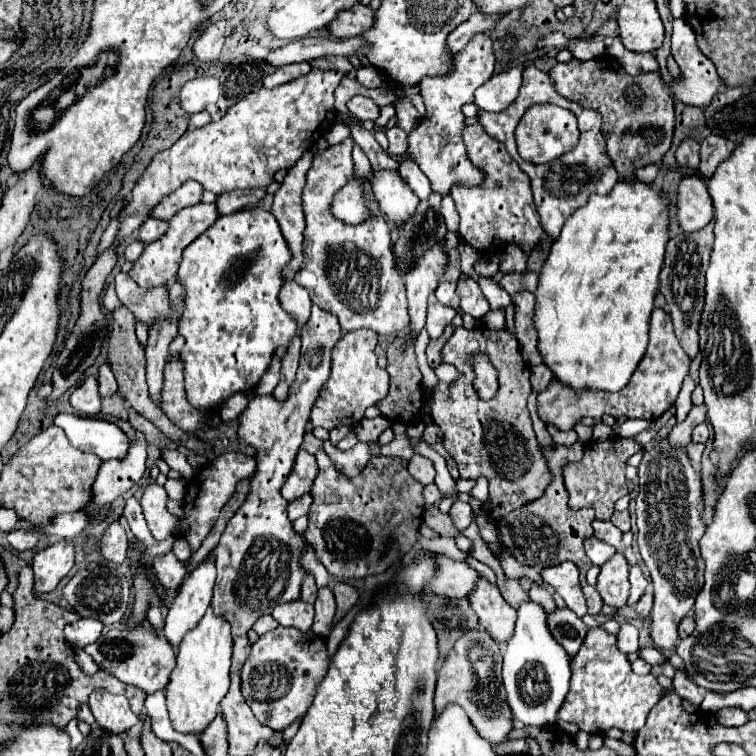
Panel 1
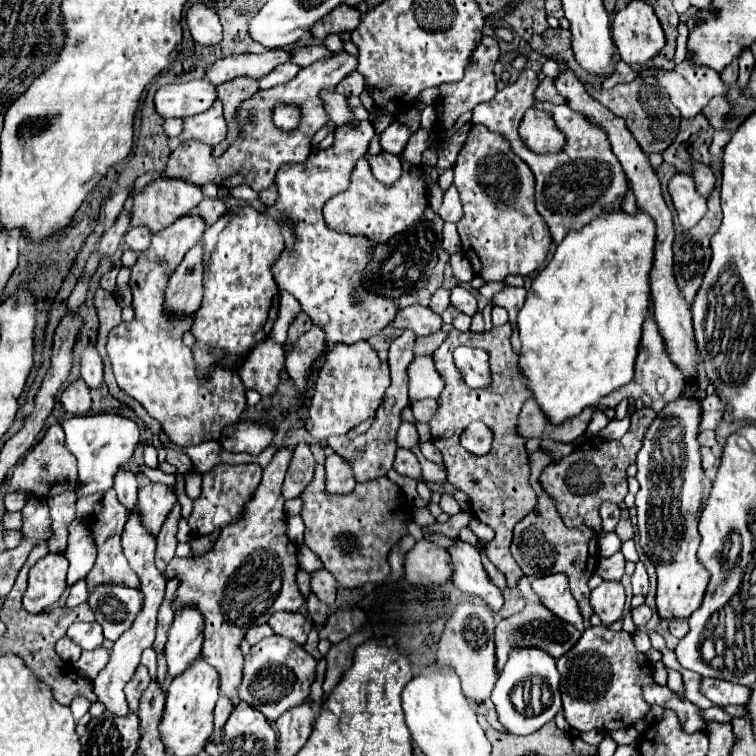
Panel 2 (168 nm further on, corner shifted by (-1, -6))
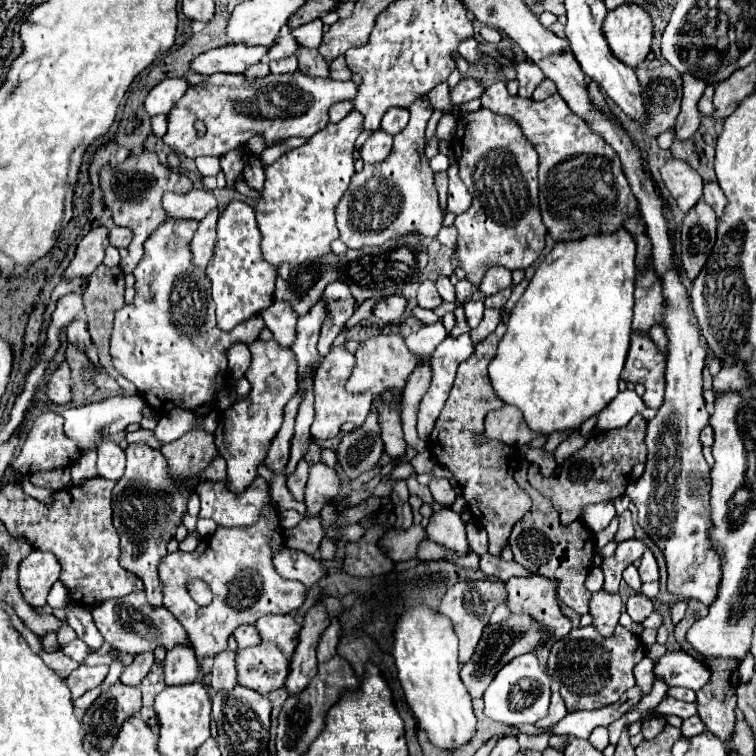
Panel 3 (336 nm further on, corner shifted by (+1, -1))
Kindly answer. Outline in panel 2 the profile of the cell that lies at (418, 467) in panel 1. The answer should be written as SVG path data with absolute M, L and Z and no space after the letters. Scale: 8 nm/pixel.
M398 449L396 459L394 459L394 469L398 469L400 475L422 481L422 469L420 469L420 463L418 463L418 459L416 459L416 455L412 451Z

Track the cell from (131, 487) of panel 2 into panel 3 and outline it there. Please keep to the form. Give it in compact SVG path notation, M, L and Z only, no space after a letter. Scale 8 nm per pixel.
M104 440L98 446L98 476L108 480L118 480L124 472L124 450L114 440Z

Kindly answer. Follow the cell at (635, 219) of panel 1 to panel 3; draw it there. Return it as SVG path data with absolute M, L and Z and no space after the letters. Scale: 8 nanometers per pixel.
M618 230L616 234L610 236L586 236L586 240L580 240L578 244L554 244L554 248L550 250L550 254L542 260L542 264L538 266L534 278L530 280L526 292L522 294L522 298L516 302L516 306L510 310L510 318L508 318L508 328L506 334L502 336L500 344L498 344L498 352L494 356L494 360L488 366L490 372L490 384L496 392L496 396L504 402L504 404L512 404L516 408L520 408L520 412L524 414L524 420L528 424L528 428L540 436L548 436L552 432L568 432L568 430L578 430L590 416L602 412L618 394L618 380L620 380L620 372L624 368L624 360L628 354L628 344L630 344L630 324L632 324L632 306L634 306L634 274L636 274L636 244L630 236L628 230Z

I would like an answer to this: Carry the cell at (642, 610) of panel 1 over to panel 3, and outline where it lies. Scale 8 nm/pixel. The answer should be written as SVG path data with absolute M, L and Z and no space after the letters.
M630 596L626 602L626 612L630 614L630 618L634 622L642 622L644 618L648 618L654 612L654 606L644 596Z

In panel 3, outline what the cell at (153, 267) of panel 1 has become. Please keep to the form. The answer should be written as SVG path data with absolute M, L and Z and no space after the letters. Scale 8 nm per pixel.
M166 220L164 224L158 226L158 230L146 240L144 256L134 268L136 296L132 304L126 304L122 310L118 310L114 318L114 330L110 340L110 354L114 360L114 368L122 376L126 376L146 398L148 406L158 412L166 412L174 406L186 410L198 408L202 404L214 406L218 392L226 384L226 372L228 372L226 350L238 342L250 346L264 328L264 320L260 314L254 314L252 318L238 324L230 332L224 332L216 326L210 282L206 282L206 272L192 262L190 240L196 228L198 222L194 220Z

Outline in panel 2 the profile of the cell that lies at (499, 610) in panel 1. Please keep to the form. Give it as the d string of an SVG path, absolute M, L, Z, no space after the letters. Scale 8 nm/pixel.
M458 541L458 545L448 551L452 555L452 567L454 567L452 583L462 593L478 597L486 607L492 609L492 613L498 613L504 605L502 591L486 575L476 547Z

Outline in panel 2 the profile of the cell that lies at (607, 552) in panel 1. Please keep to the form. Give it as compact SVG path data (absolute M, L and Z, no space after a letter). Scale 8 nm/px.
M616 553L616 555L612 555L612 557L600 559L596 573L598 573L602 579L620 581L620 577L624 575L624 563L626 563L626 561L624 561L624 555L622 555L622 553Z

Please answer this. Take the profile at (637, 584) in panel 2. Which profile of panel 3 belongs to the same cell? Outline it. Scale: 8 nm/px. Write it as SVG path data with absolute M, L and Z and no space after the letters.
M646 550L644 556L642 556L642 564L640 564L640 578L642 582L652 582L652 580L658 580L660 578L660 572L658 572L658 562L652 554L652 550Z

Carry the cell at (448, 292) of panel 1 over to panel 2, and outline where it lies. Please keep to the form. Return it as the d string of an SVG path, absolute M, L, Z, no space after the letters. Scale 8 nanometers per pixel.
M438 289L434 295L432 295L432 301L430 301L430 309L436 311L436 313L442 313L446 307L450 305L450 291L448 289Z

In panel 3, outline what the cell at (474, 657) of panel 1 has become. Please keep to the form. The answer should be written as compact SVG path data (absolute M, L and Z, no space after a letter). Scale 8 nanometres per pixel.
M472 580L472 582L458 582L454 584L440 602L440 612L444 616L450 616L454 622L454 632L460 638L460 662L470 660L474 654L474 648L482 636L482 630L488 626L492 610L506 600L506 588L500 580Z

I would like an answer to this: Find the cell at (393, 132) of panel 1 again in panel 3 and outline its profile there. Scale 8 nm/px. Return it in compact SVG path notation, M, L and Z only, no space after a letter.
M388 108L382 118L382 130L388 134L398 134L408 124L408 110L406 108Z

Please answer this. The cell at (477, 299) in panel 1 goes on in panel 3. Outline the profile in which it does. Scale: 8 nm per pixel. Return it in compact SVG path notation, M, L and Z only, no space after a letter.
M438 276L436 278L436 288L438 288L438 294L442 296L442 300L446 300L446 302L454 302L456 300L456 292L454 292L454 284L450 282L450 278L446 278L446 276Z

